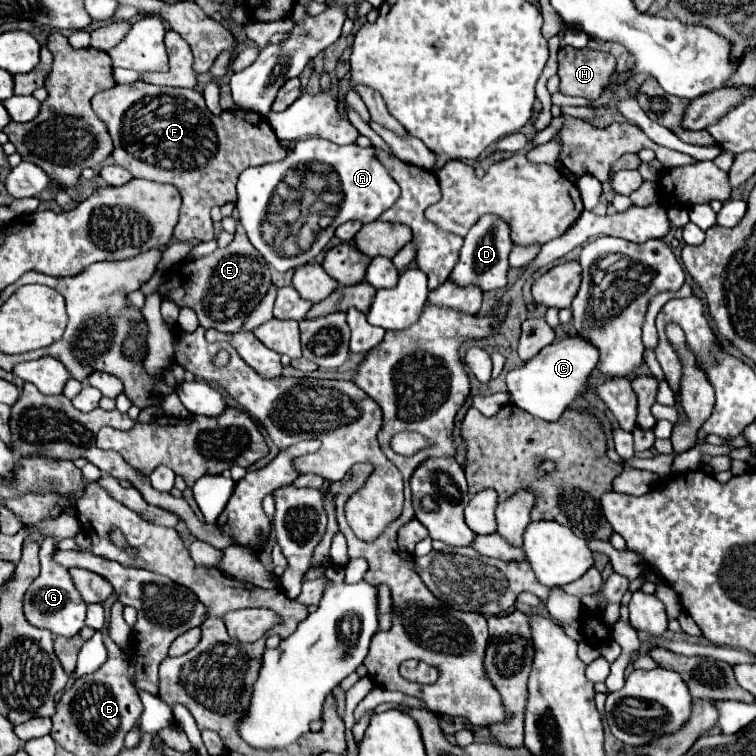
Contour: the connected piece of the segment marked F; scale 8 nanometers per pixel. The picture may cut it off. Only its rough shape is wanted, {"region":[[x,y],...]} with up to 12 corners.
{"region":[[145,81],[91,101],[115,165],[183,197],[173,239],[287,149],[267,119]]}

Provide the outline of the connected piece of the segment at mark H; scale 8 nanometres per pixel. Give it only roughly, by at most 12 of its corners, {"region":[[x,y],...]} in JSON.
{"region":[[559,49],[563,95],[599,99],[617,61],[599,49]]}

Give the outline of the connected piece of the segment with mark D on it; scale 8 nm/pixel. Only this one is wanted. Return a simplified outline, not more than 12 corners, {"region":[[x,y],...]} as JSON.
{"region":[[481,217],[465,237],[449,281],[505,287],[509,225]]}

